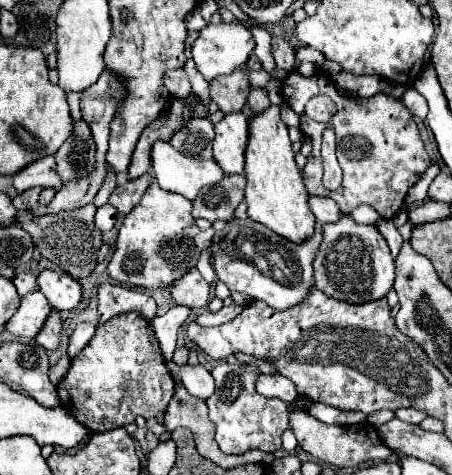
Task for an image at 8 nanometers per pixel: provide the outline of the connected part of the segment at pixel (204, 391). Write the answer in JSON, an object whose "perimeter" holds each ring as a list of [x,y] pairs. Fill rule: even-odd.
{"perimeter":[[[172,364],[170,372],[172,372],[172,378],[180,382],[192,396],[206,400],[214,394],[214,378],[210,370],[206,370],[202,364],[196,364],[196,366]]]}

